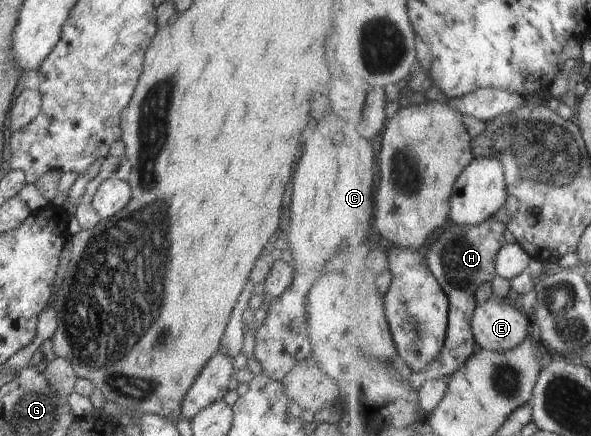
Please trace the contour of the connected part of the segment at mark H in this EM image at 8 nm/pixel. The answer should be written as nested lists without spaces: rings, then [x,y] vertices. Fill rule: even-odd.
[[[493,217],[485,220],[483,224],[471,226],[471,228],[452,222],[439,231],[426,248],[425,261],[435,276],[439,278],[439,282],[450,297],[451,324],[445,350],[441,352],[441,356],[429,368],[425,368],[421,372],[412,372],[409,376],[415,390],[420,391],[421,387],[431,378],[447,378],[451,374],[454,375],[475,354],[478,340],[474,333],[473,318],[475,318],[475,310],[479,306],[475,293],[481,284],[492,282],[498,275],[497,258],[499,258],[502,248],[507,246],[507,240],[505,240],[505,230],[507,229],[508,225],[505,222],[499,222]]]

